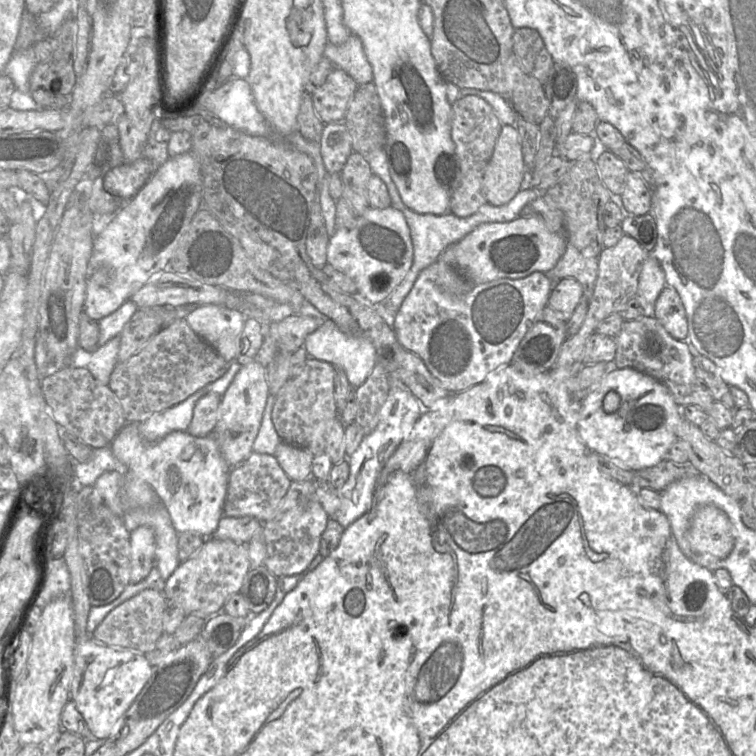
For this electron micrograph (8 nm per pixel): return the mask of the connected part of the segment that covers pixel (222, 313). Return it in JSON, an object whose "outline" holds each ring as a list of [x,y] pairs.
{"outline":[[[215,304],[200,305],[185,315],[190,328],[228,362],[239,354],[245,319],[240,310]]]}

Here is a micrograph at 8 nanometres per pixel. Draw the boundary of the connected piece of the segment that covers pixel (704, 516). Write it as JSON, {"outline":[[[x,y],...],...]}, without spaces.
{"outline":[[[714,505],[699,507],[691,519],[688,541],[695,553],[728,557],[735,541],[727,514]]]}

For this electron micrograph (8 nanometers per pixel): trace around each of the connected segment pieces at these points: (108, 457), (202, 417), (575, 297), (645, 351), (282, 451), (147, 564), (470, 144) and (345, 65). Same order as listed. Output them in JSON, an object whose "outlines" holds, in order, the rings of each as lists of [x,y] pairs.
{"outlines":[[[[110,446],[92,449],[91,457],[85,462],[73,461],[73,475],[78,486],[93,486],[97,478],[108,471],[123,475],[128,471],[113,455]]],[[[207,393],[195,404],[192,421],[187,432],[195,437],[212,435],[219,416],[221,396],[215,393]]],[[[574,278],[554,281],[546,307],[551,309],[564,322],[567,322],[573,315],[582,296],[582,286]]],[[[651,310],[638,319],[625,320],[614,339],[616,355],[613,366],[633,368],[661,382],[670,390],[676,404],[680,407],[694,404],[705,412],[710,410],[715,400],[695,373],[693,364],[695,354],[692,348],[686,341],[674,339],[651,315]]],[[[280,441],[274,456],[292,482],[303,481],[311,477],[314,456],[309,451]]],[[[148,526],[130,532],[130,582],[143,581],[154,567],[155,535]]],[[[475,95],[456,99],[451,104],[451,111],[451,138],[455,144],[461,177],[451,196],[450,213],[457,217],[468,217],[486,204],[486,198],[482,192],[483,176],[492,157],[502,124],[492,107]]],[[[351,34],[340,45],[328,42],[324,49],[324,56],[335,67],[347,72],[358,85],[373,82],[373,70],[358,36]]]]}

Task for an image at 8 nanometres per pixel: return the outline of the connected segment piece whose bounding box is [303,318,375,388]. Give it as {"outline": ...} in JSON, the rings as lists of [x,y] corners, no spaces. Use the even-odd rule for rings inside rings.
{"outline":[[[324,318],[320,327],[306,337],[303,347],[309,357],[328,362],[335,369],[342,369],[353,388],[361,386],[375,366],[375,349],[370,339],[345,334],[331,319]]]}

